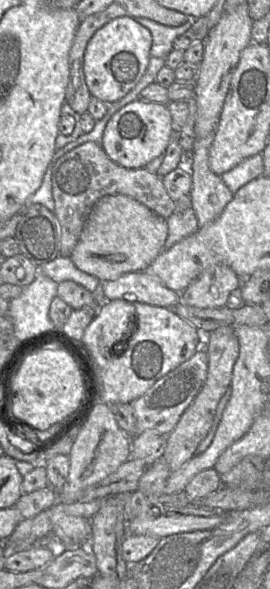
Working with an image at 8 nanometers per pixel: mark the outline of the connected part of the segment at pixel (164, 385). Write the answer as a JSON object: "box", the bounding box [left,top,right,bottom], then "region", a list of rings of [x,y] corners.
{"box":[131,344,208,435],"region":[[[202,344],[193,355],[159,378],[146,392],[131,402],[137,419],[137,432],[148,429],[168,435],[203,386],[208,372],[208,353]]]}

